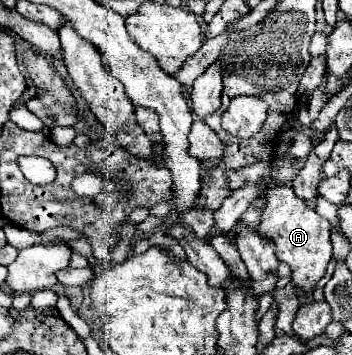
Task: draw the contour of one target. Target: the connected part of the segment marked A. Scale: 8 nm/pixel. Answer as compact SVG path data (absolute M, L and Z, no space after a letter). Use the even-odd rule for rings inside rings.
M281 184L265 192L265 210L259 224L259 232L273 240L277 260L289 264L291 282L303 292L313 292L315 284L323 278L331 260L331 224L315 210L309 210L305 202L295 196L289 184Z

